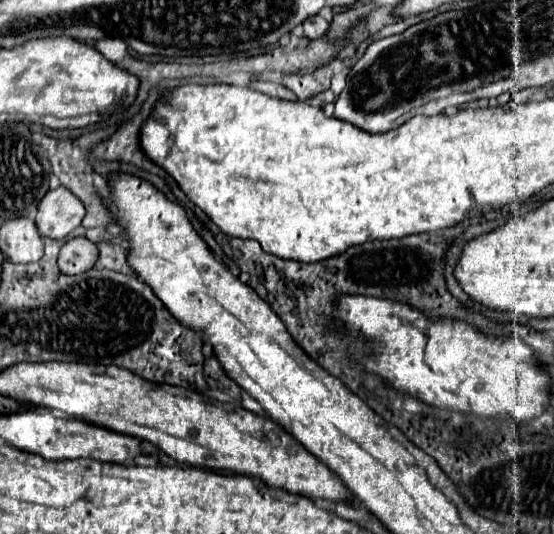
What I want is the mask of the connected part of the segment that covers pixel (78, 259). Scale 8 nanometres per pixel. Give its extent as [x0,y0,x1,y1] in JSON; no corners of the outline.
[59,238,99,274]

